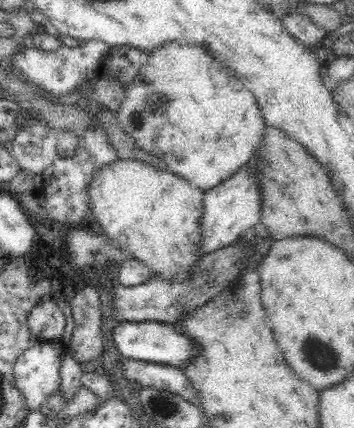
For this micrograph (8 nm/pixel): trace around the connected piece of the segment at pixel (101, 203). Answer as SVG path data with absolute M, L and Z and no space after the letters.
M115 158L112 164L101 167L91 183L87 183L87 214L91 214L106 238L111 239L133 259L145 263L163 280L187 278L191 266L202 256L199 255L201 238L201 216L203 216L202 190L170 171L161 172L143 161L131 158Z

